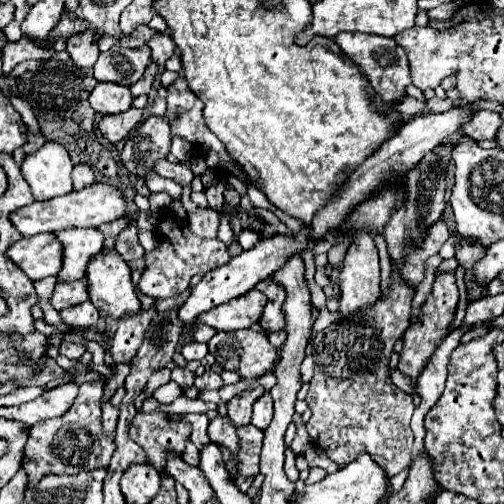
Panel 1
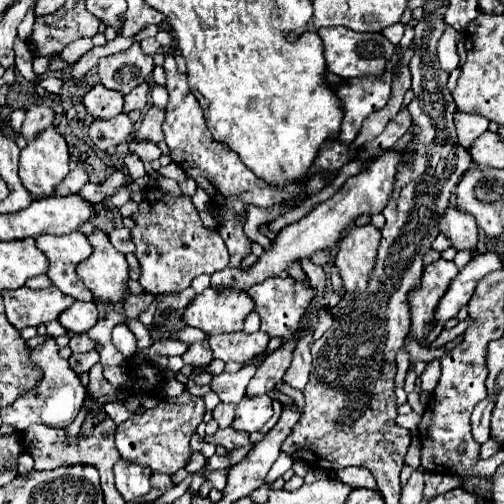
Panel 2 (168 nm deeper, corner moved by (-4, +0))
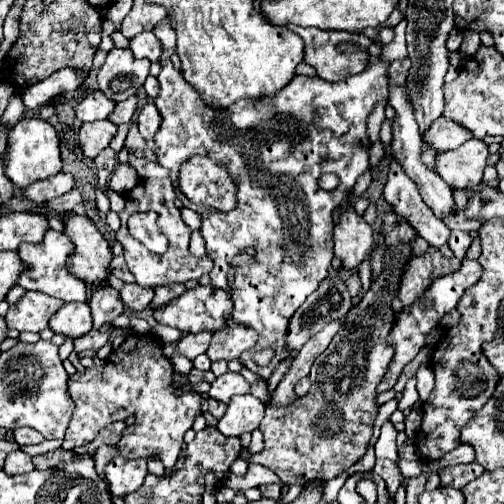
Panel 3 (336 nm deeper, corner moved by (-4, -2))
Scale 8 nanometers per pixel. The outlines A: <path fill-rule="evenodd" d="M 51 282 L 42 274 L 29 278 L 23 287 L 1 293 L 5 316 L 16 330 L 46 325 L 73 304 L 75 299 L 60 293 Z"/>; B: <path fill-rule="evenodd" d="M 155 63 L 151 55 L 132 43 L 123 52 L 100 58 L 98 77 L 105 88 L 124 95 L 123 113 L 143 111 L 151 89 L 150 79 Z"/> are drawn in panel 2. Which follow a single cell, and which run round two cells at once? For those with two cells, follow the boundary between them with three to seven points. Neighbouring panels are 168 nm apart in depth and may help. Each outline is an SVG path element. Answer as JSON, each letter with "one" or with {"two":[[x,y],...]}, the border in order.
{"A":{"two":[[23,286],[33,289],[51,287]]},"B":{"two":[[149,82],[140,82],[124,95]]}}

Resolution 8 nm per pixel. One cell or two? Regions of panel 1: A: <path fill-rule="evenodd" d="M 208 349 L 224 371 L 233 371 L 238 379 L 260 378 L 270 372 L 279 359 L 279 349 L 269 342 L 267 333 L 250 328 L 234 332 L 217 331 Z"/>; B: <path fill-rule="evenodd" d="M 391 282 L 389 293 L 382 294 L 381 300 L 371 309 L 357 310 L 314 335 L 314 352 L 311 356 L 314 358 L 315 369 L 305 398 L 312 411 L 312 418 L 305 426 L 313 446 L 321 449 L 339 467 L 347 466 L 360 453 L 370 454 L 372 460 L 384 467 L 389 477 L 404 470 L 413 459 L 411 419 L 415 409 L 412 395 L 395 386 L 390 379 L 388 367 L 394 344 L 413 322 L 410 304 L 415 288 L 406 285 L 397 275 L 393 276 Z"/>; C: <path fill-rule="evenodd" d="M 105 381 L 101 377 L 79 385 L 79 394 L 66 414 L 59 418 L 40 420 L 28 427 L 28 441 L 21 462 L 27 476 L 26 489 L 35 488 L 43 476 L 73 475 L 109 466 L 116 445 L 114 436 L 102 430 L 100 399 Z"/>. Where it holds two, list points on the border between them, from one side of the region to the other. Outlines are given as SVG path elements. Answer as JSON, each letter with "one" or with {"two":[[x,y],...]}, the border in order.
{"A":"one","B":"one","C":"one"}

